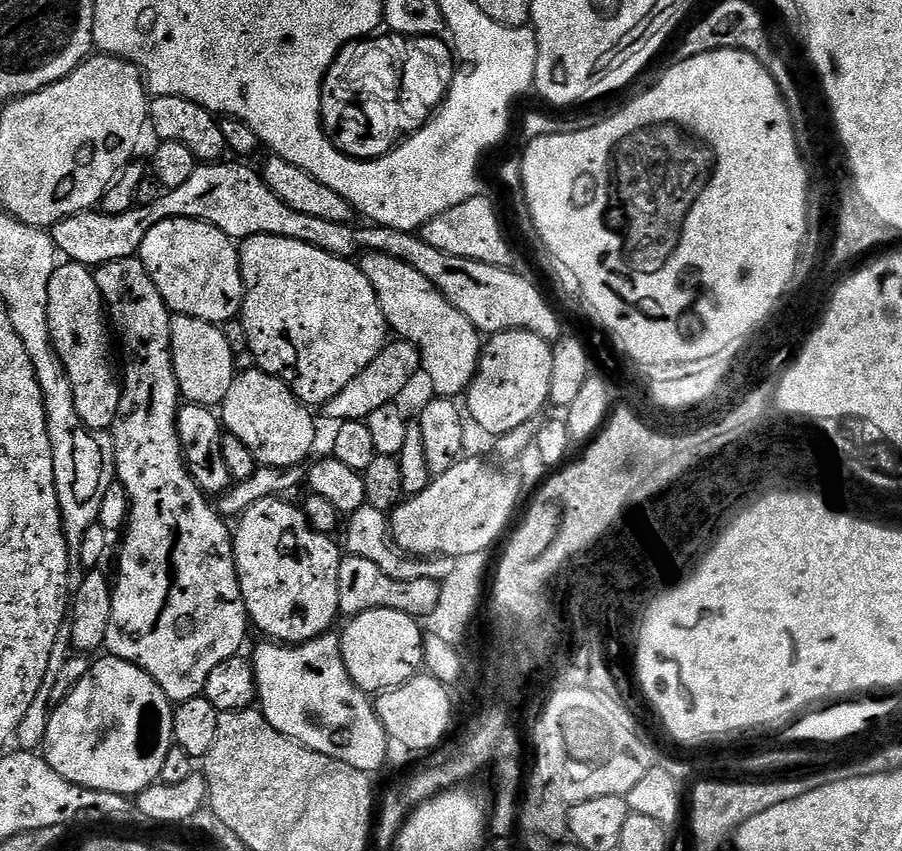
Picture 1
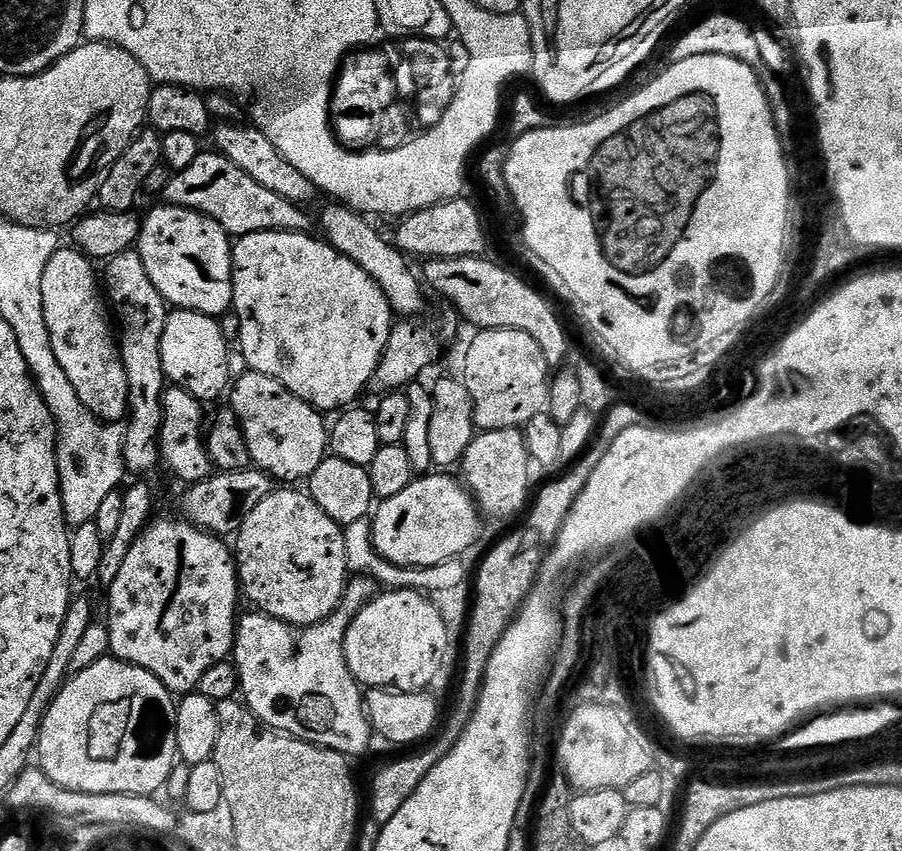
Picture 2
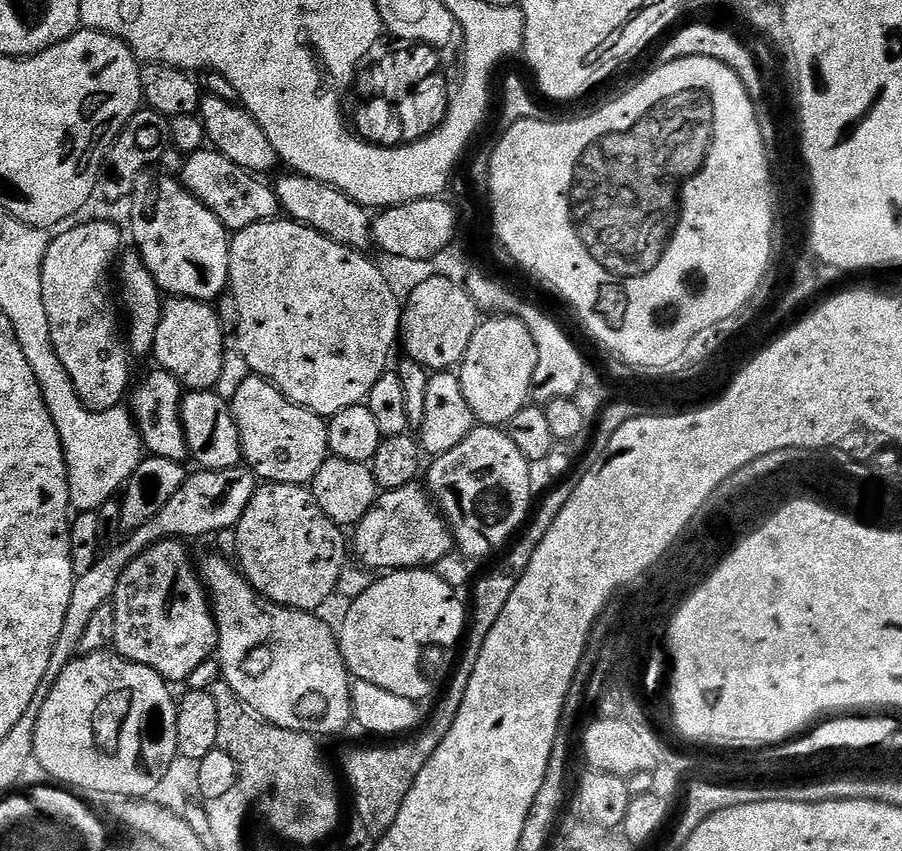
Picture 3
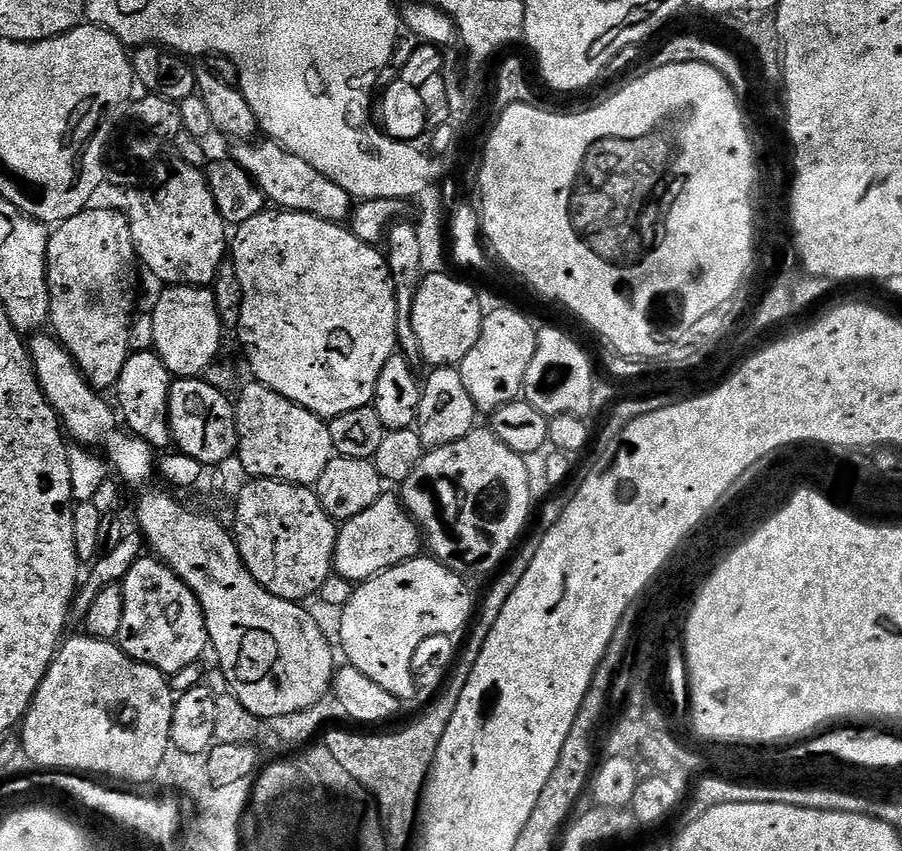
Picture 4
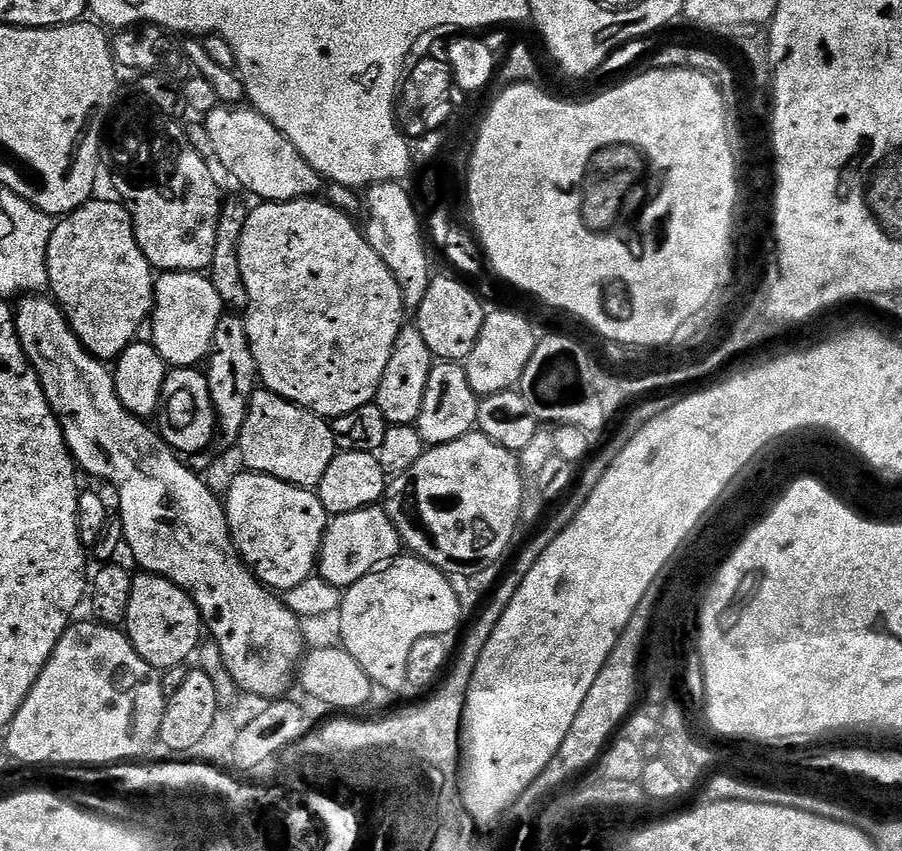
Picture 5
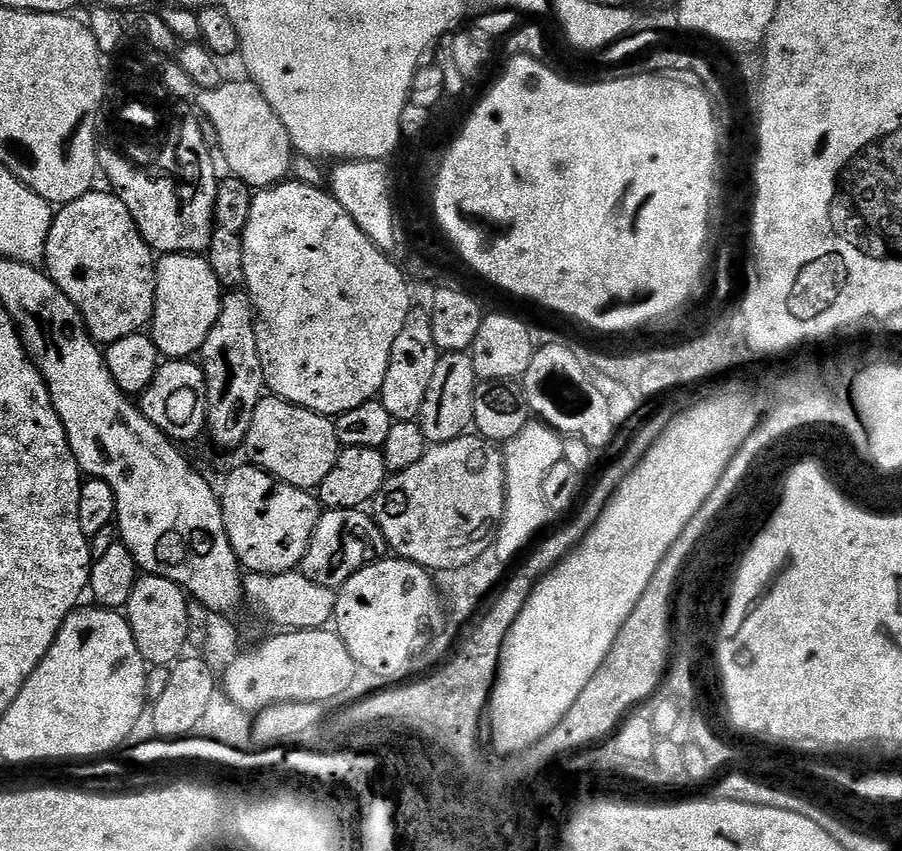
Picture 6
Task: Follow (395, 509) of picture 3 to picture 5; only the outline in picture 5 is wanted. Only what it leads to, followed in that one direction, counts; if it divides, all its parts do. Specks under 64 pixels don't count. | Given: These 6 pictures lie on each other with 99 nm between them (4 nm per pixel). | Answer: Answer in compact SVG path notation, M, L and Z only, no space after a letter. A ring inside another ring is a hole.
M383 507L354 510L354 514L342 514L329 519L320 547L318 574L323 580L330 582L330 586L347 590L354 582L397 559L401 552L402 543L398 530L391 524Z

